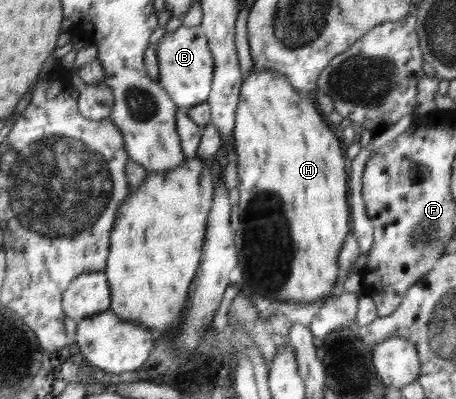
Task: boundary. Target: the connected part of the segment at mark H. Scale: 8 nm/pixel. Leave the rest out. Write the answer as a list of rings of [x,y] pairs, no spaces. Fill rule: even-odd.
[[[255,67],[248,75],[243,76],[240,86],[239,102],[236,106],[234,133],[232,134],[234,151],[238,156],[238,188],[239,200],[236,202],[239,209],[239,228],[234,231],[234,244],[238,263],[241,264],[243,276],[242,290],[249,296],[257,298],[262,304],[269,300],[293,301],[300,304],[315,304],[317,301],[327,300],[333,296],[331,291],[335,283],[341,279],[339,273],[339,254],[345,244],[350,230],[349,212],[351,207],[347,201],[347,172],[345,171],[344,144],[337,129],[333,128],[319,110],[312,94],[303,94],[291,86],[286,76],[275,71],[260,71]]]

